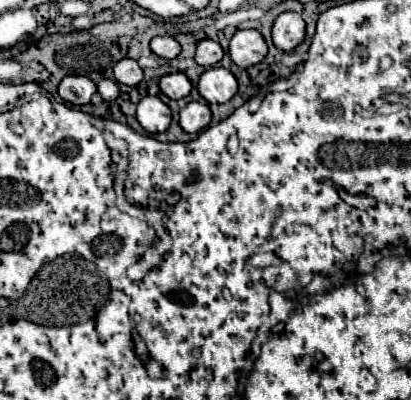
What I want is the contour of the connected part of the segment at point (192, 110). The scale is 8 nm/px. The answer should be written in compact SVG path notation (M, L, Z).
M189 102L179 114L181 128L191 134L197 134L203 128L207 128L209 122L211 122L211 110L207 104L201 104L201 102Z

